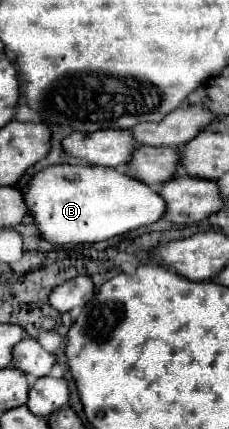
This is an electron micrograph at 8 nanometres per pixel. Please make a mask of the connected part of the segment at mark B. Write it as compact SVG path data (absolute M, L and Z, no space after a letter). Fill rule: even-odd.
M53 165L31 179L23 197L41 235L59 245L105 241L137 227L151 225L167 211L157 189L113 167Z

